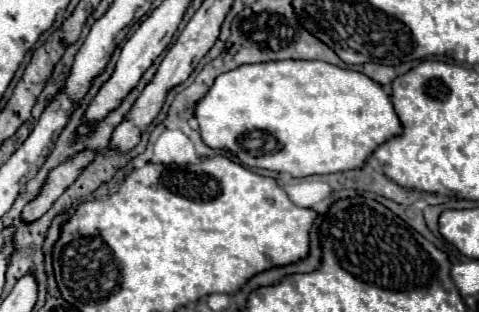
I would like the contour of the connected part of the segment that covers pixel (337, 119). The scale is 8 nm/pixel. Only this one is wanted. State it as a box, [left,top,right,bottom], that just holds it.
[196,60,400,178]

